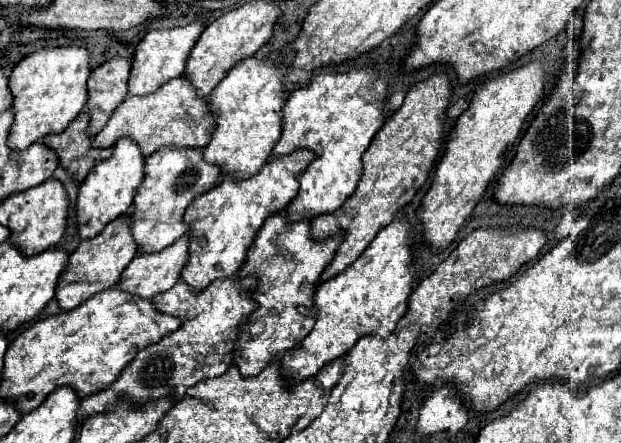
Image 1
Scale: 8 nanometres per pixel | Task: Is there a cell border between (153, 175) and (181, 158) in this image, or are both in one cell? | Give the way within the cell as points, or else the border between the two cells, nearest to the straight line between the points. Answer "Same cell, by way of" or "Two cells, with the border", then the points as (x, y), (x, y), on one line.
Same cell, by way of (166, 164)

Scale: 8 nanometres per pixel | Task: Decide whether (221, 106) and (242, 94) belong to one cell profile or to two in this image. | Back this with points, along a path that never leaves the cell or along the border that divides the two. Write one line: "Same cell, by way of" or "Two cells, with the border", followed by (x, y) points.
Same cell, by way of (221, 92)

